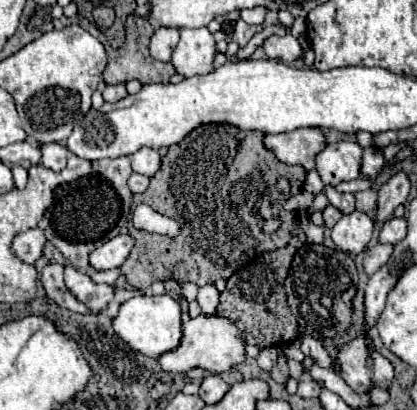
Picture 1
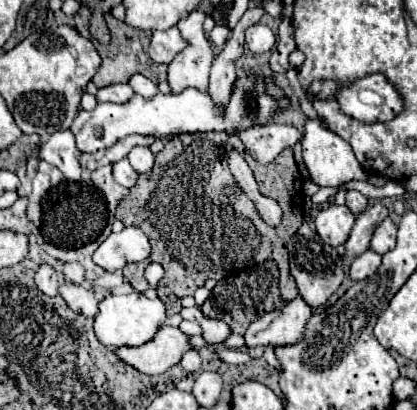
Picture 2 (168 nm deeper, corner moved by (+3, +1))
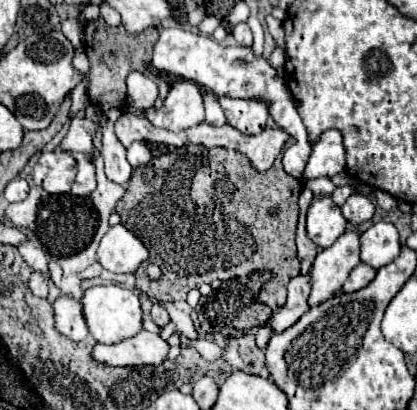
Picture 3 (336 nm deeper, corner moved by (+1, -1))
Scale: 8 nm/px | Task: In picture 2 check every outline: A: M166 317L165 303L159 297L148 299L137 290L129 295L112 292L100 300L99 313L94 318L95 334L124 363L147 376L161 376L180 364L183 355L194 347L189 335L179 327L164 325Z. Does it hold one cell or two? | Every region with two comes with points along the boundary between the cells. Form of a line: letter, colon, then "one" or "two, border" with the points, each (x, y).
A: two, border (164, 325), (153, 337), (143, 344), (138, 346), (119, 346), (113, 349)

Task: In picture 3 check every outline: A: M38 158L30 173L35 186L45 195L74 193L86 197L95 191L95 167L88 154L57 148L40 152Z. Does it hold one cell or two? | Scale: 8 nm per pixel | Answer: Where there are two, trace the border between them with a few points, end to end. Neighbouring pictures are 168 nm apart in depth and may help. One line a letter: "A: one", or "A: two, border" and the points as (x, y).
A: two, border (70, 152), (77, 161), (77, 172), (72, 184), (73, 192)

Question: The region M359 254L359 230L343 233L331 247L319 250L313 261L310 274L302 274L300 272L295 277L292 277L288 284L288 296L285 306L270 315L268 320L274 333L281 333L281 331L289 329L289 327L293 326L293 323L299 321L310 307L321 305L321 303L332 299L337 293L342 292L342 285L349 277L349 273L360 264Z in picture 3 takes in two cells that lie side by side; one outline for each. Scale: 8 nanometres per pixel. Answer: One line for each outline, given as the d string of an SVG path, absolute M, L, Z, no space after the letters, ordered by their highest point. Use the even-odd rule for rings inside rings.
M359 230L343 233L331 247L319 250L310 271L309 307L321 305L321 303L325 303L325 301L332 299L337 293L342 292L342 285L349 277L349 273L360 264L359 254Z
M301 272L289 281L288 296L285 306L272 312L270 318L270 327L274 333L281 333L285 329L293 326L310 308L308 298L310 293L310 274Z

